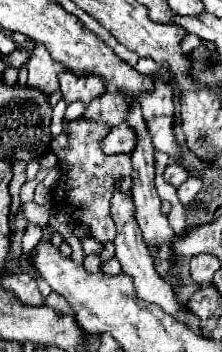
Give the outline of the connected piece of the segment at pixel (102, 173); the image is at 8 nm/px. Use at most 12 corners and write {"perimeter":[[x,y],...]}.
{"perimeter":[[66,121],[52,139],[56,211],[114,241],[114,187],[132,191],[132,159],[106,155],[110,125]]}

